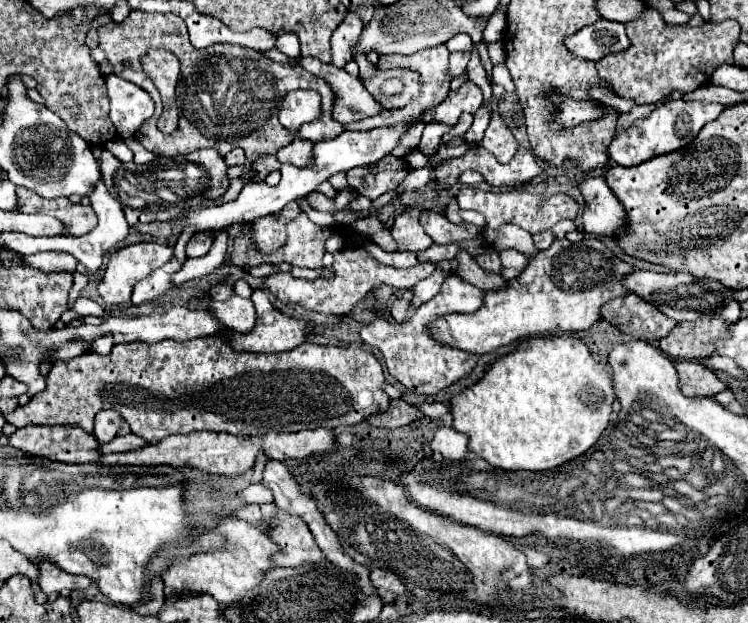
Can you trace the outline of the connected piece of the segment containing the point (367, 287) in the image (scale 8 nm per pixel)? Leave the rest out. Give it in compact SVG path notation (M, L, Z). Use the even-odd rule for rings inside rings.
M343 249L333 255L333 275L329 279L317 279L315 283L307 279L297 279L291 273L271 273L265 277L263 287L269 289L281 303L299 303L309 311L325 315L347 315L363 297L367 297L377 285L385 283L397 289L411 289L417 281L427 279L435 271L433 263L421 263L411 269L395 269L379 263L367 249Z

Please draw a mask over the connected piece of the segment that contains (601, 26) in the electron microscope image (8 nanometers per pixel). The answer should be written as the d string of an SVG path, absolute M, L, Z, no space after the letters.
M599 19L593 25L587 25L581 31L577 31L575 35L563 39L563 45L567 47L569 53L573 53L581 59L599 61L609 53L627 49L629 39L625 35L623 23Z

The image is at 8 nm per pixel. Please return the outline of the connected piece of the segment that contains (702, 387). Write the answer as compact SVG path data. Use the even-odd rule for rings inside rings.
M679 361L675 369L679 375L679 389L685 395L711 397L725 389L725 383L719 381L719 377L711 369L707 369L703 363Z

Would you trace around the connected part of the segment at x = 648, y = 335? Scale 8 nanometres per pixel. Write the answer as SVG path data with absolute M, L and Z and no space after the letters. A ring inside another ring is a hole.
M635 293L605 303L601 307L601 319L615 325L621 333L645 341L659 341L675 327L673 319L639 299Z

